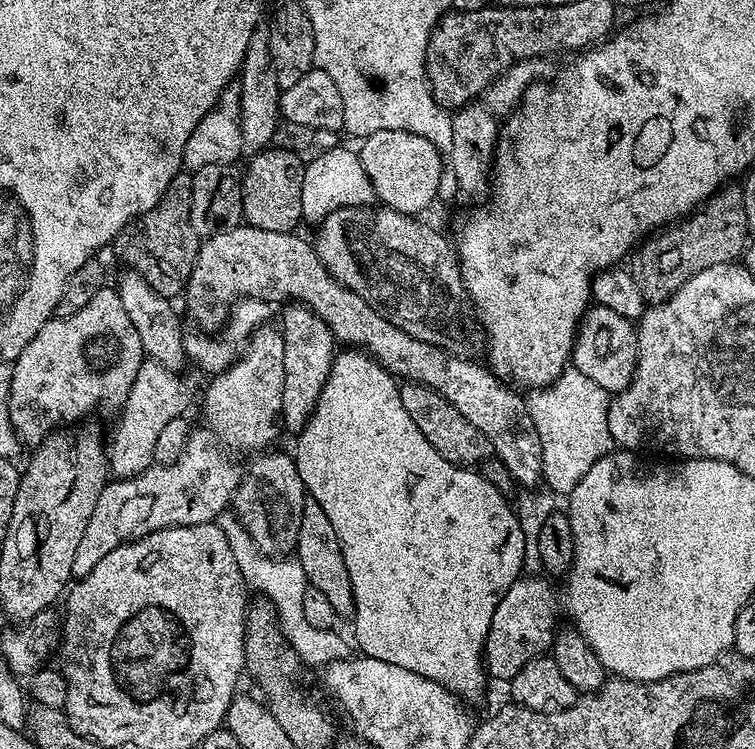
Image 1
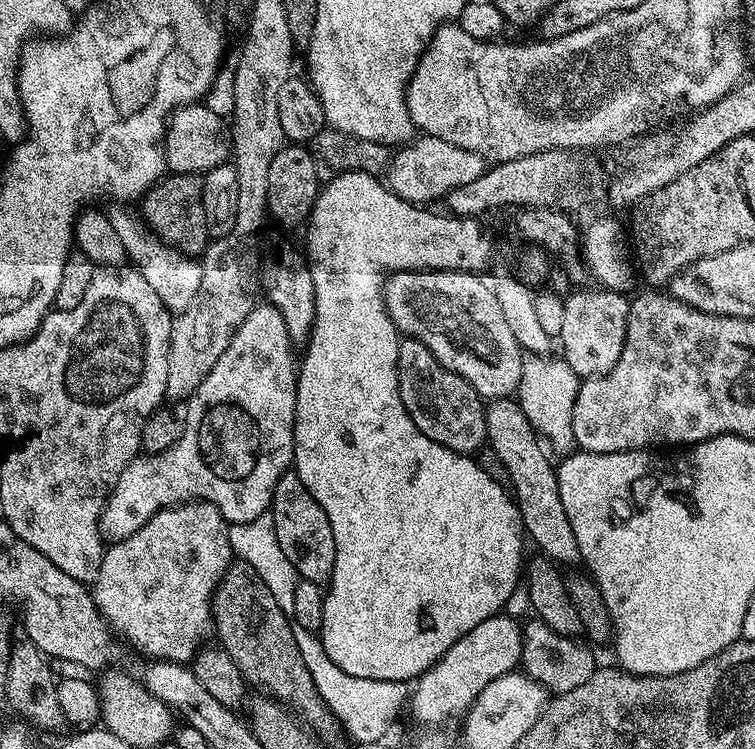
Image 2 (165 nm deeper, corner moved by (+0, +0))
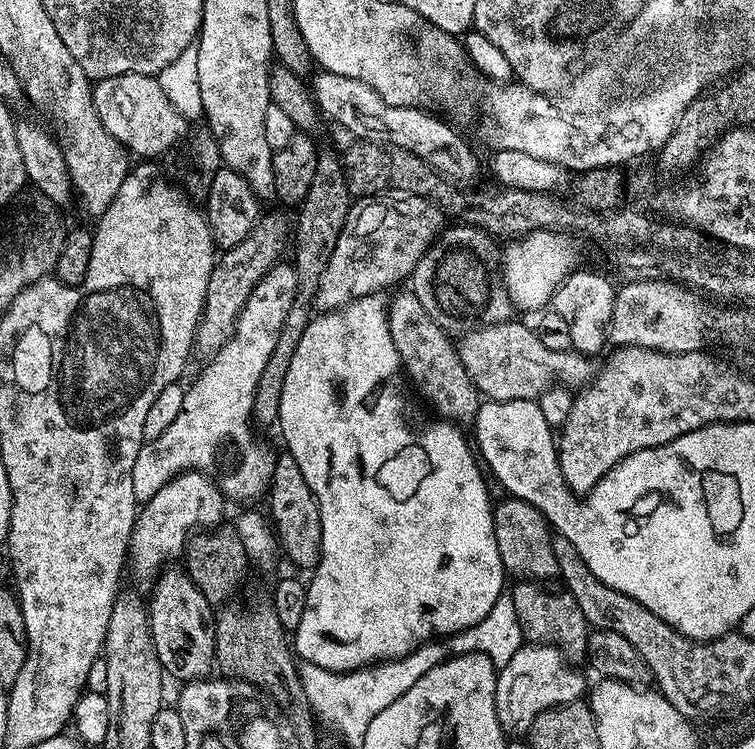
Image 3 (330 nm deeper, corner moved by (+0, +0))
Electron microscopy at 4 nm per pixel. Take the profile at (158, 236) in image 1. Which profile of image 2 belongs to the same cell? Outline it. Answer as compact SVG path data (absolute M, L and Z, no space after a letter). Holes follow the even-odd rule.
M187 172L168 174L156 187L142 197L142 219L153 232L164 239L165 244L177 248L183 256L199 257L207 250L210 237L206 226L206 210L202 206L204 181L199 175Z

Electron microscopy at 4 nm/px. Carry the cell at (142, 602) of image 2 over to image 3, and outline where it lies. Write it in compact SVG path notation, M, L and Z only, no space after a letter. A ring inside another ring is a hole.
M184 472L166 482L166 486L162 486L154 498L143 501L139 509L136 525L132 527L132 538L128 541L126 560L130 570L132 566L133 574L140 580L155 581L156 568L162 567L171 556L179 552L181 555L190 534L197 530L215 529L223 521L220 519L224 516L224 504L224 493L211 476L205 476L202 472Z

